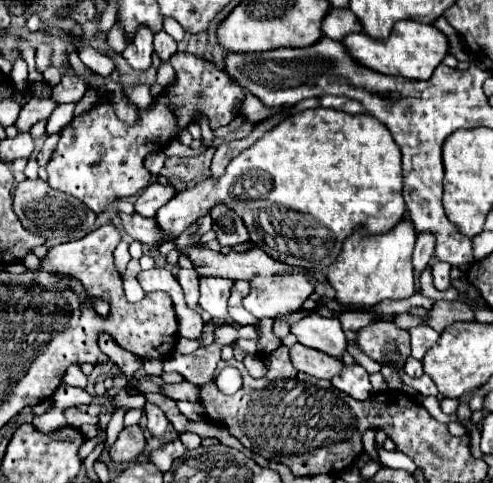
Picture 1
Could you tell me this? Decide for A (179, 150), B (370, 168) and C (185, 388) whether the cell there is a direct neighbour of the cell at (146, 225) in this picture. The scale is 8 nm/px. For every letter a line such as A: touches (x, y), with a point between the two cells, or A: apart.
A: apart
B: touches (157, 229)
C: apart

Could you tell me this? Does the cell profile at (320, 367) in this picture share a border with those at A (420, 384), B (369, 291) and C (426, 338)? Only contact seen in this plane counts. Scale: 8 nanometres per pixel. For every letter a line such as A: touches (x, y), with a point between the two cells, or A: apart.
A: apart
B: apart
C: apart

